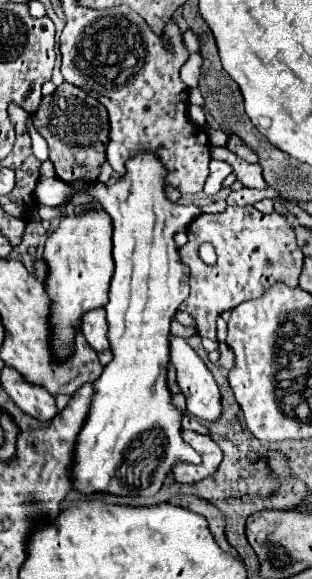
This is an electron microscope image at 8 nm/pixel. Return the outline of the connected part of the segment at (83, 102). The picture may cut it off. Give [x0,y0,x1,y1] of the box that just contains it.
[33,83,109,183]

